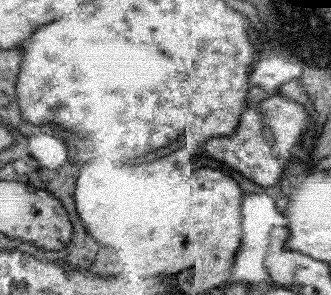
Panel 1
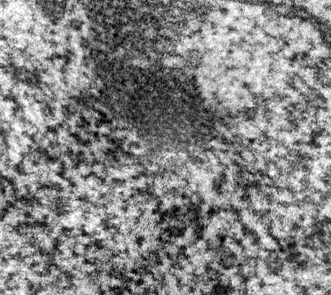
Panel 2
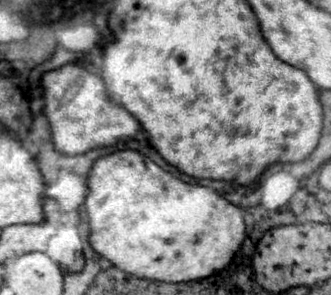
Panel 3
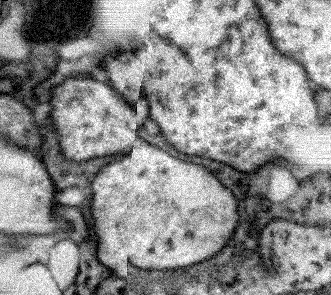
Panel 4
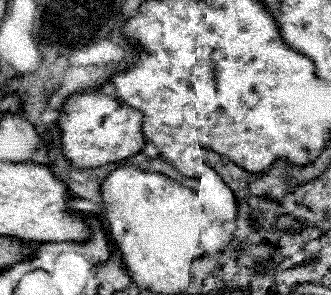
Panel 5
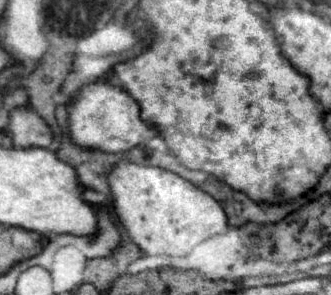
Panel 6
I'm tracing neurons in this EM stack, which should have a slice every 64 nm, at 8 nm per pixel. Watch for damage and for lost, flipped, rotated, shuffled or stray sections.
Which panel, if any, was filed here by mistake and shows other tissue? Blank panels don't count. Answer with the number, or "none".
2

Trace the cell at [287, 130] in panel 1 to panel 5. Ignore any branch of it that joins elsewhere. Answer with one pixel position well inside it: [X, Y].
[98, 131]

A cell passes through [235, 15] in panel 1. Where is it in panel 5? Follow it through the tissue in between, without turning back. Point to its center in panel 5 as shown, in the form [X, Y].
[207, 62]

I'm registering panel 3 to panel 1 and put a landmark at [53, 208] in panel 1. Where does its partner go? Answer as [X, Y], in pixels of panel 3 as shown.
[269, 243]

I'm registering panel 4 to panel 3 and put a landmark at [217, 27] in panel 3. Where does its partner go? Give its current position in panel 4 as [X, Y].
[211, 16]

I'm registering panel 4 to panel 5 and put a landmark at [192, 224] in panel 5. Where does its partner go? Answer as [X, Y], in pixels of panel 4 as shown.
[189, 194]

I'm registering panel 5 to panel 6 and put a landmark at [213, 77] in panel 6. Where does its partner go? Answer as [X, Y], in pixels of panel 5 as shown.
[210, 62]

